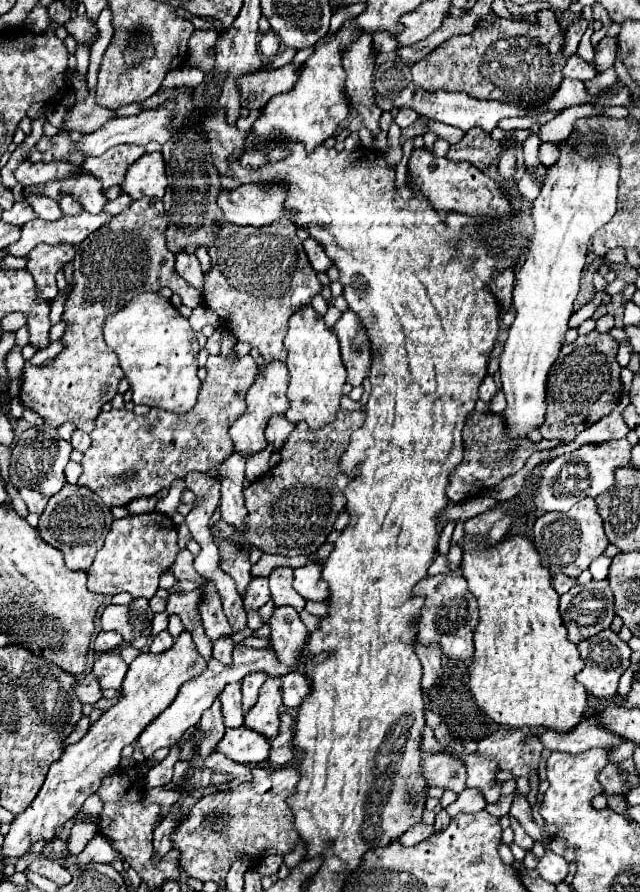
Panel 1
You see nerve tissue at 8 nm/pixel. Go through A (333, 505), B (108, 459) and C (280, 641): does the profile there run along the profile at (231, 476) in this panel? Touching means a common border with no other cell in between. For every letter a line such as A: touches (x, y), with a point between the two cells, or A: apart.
A: touches (245, 518)
B: touches (226, 458)
C: apart

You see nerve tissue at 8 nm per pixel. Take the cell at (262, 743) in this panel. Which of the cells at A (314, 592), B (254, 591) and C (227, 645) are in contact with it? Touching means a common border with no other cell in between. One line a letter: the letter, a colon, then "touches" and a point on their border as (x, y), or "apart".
A: apart
B: apart
C: apart

